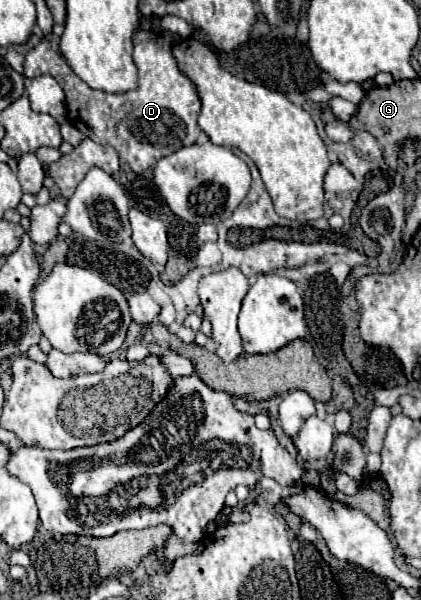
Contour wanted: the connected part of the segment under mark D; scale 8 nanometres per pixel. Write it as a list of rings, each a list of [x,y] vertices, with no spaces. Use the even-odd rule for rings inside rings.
[[[136,31],[132,57],[140,73],[140,89],[124,95],[108,95],[104,91],[90,89],[82,79],[76,77],[66,59],[56,53],[46,39],[42,39],[42,43],[26,55],[24,75],[54,77],[66,93],[70,123],[84,131],[92,141],[116,147],[120,159],[126,161],[134,173],[144,173],[162,157],[178,151],[180,147],[192,145],[198,139],[200,127],[196,121],[200,113],[200,97],[196,85],[180,71],[172,55],[172,47],[158,33]],[[172,113],[178,119],[172,119]],[[146,137],[150,137],[150,141]]]

